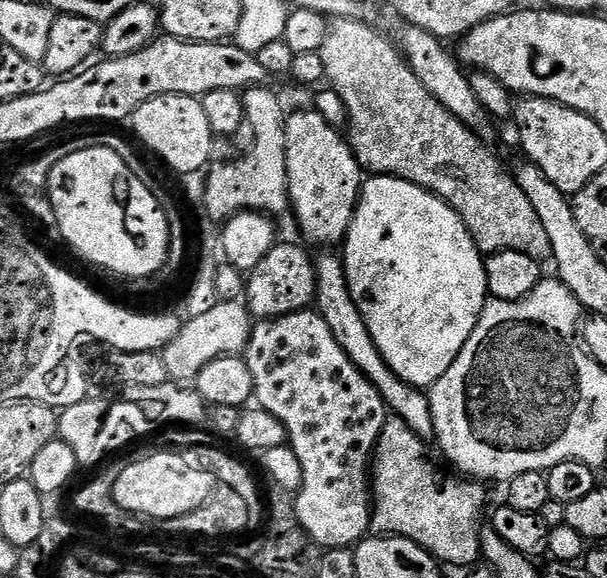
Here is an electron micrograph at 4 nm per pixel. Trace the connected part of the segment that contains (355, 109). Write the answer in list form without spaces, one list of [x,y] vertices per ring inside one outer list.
[[[360,19],[332,20],[322,54],[328,86],[337,91],[347,105],[347,142],[353,148],[353,155],[362,172],[373,177],[392,175],[395,179],[414,183],[424,191],[438,195],[463,221],[482,256],[514,251],[527,253],[527,257],[538,261],[548,260],[553,251],[551,241],[547,241],[547,229],[543,229],[543,221],[539,221],[535,205],[527,201],[527,193],[519,189],[516,178],[510,172],[509,175],[505,172],[504,165],[489,148],[490,144],[463,125],[463,121],[456,119],[447,108],[439,105],[439,101],[423,89],[423,81],[415,77],[394,40],[380,35],[367,24]]]

